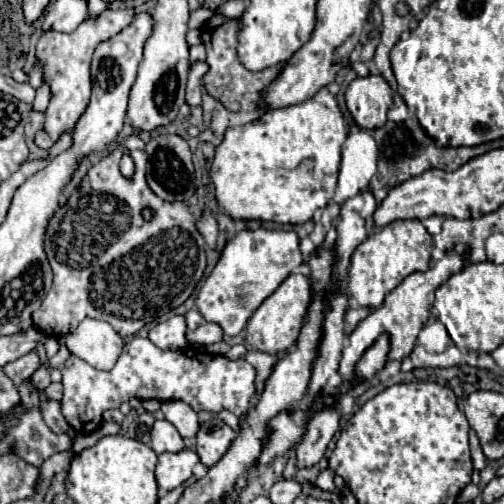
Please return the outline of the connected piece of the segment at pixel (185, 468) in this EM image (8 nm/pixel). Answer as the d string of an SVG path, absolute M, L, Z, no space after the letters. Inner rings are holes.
M182 450L178 454L164 452L158 456L156 466L156 482L158 488L170 492L182 486L192 476L192 466L198 462L198 454L190 450Z

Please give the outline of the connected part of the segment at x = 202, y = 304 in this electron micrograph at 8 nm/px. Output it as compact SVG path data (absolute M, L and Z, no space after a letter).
M244 230L238 232L232 240L228 240L228 244L222 250L222 256L216 264L216 268L212 270L212 274L206 278L206 282L202 284L198 298L196 298L196 306L200 310L200 314L208 320L218 324L226 336L238 336L242 332L242 328L246 326L248 318L252 316L252 312L282 284L282 280L304 262L300 248L298 248L300 240L296 236L296 232L292 230Z

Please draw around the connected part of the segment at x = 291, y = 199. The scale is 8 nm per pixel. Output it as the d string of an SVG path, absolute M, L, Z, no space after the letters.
M322 88L314 98L302 104L268 110L264 116L250 124L228 128L224 142L218 146L216 158L210 166L216 200L222 206L224 214L232 220L304 224L312 220L316 210L326 208L328 200L334 196L340 166L340 146L344 140L346 124L336 104L336 98L328 92L328 88Z

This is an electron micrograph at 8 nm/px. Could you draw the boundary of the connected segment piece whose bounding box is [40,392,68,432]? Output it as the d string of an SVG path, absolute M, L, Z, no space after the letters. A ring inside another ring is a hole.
M40 392L40 410L42 410L46 424L54 432L66 432L68 430L68 422L64 420L64 414L60 412L58 400L48 400L48 396L44 396L44 392Z

